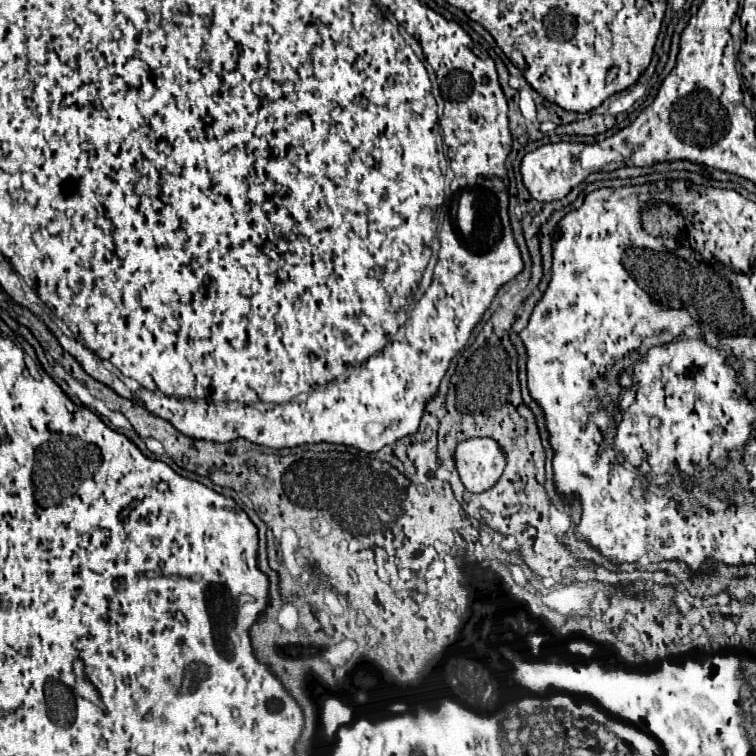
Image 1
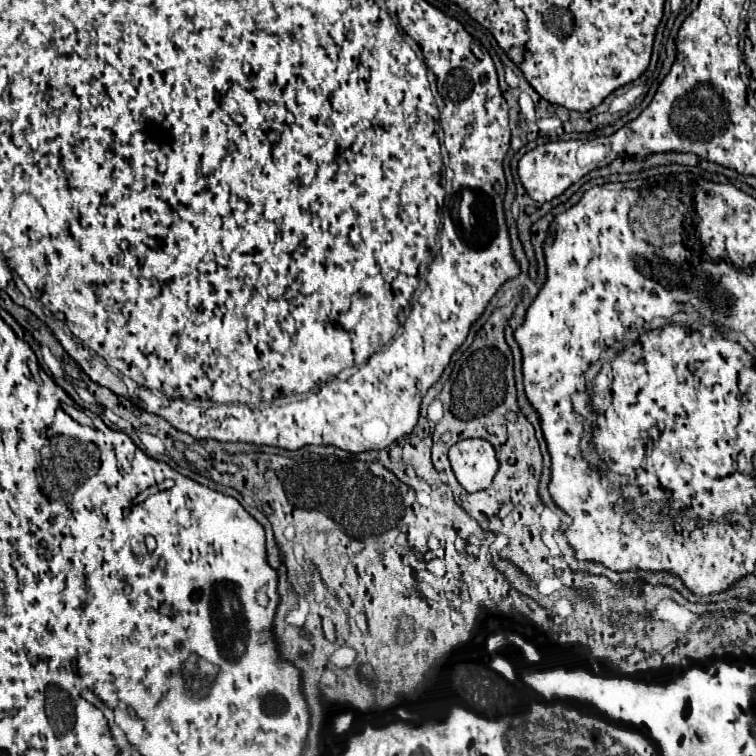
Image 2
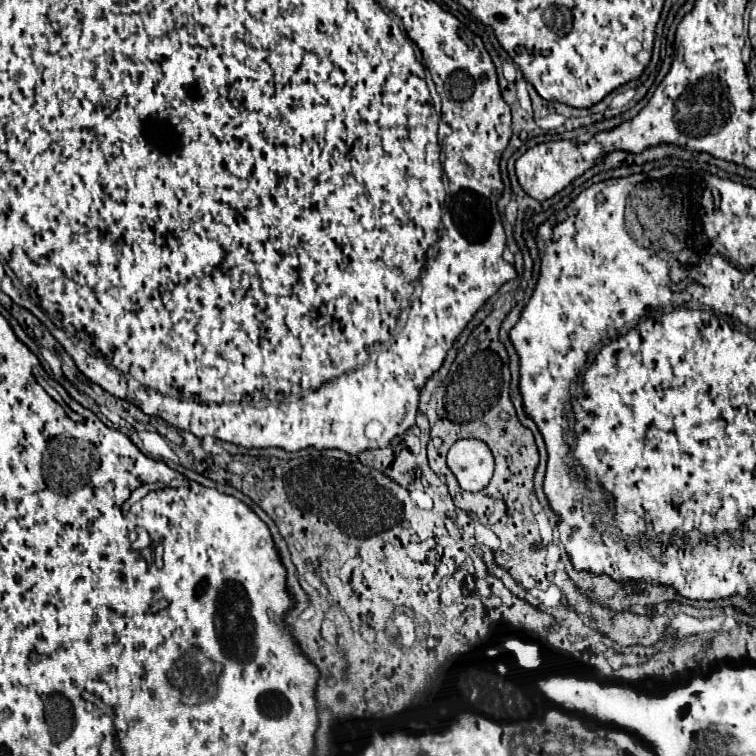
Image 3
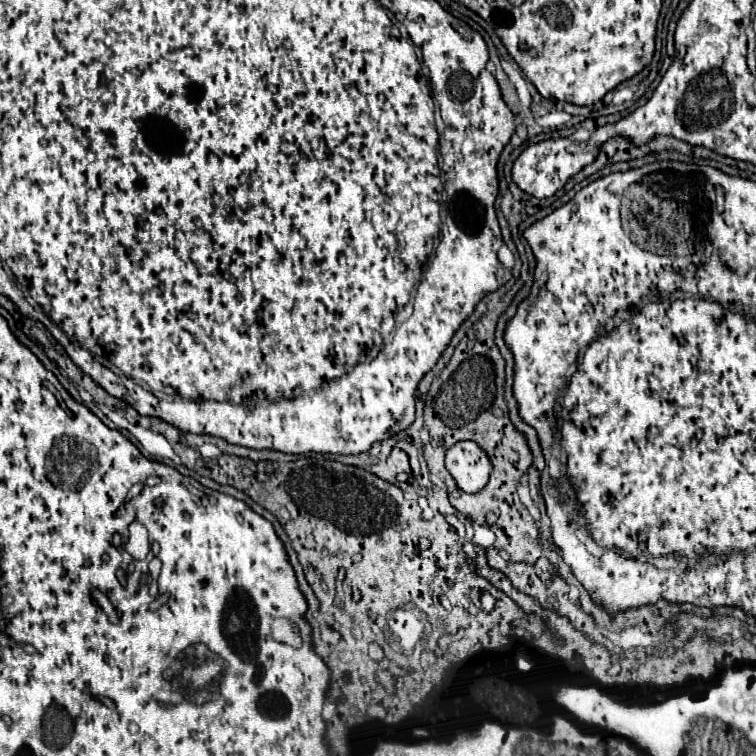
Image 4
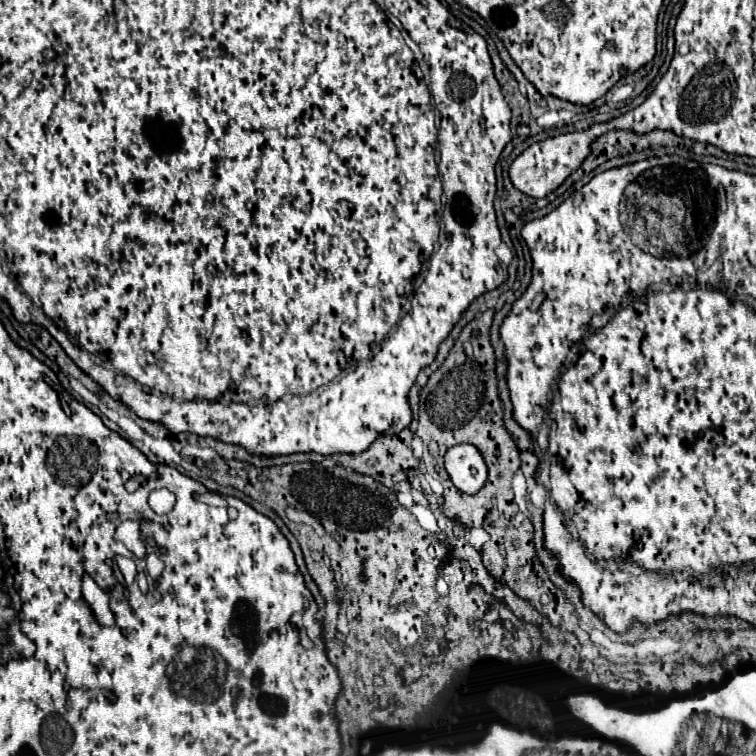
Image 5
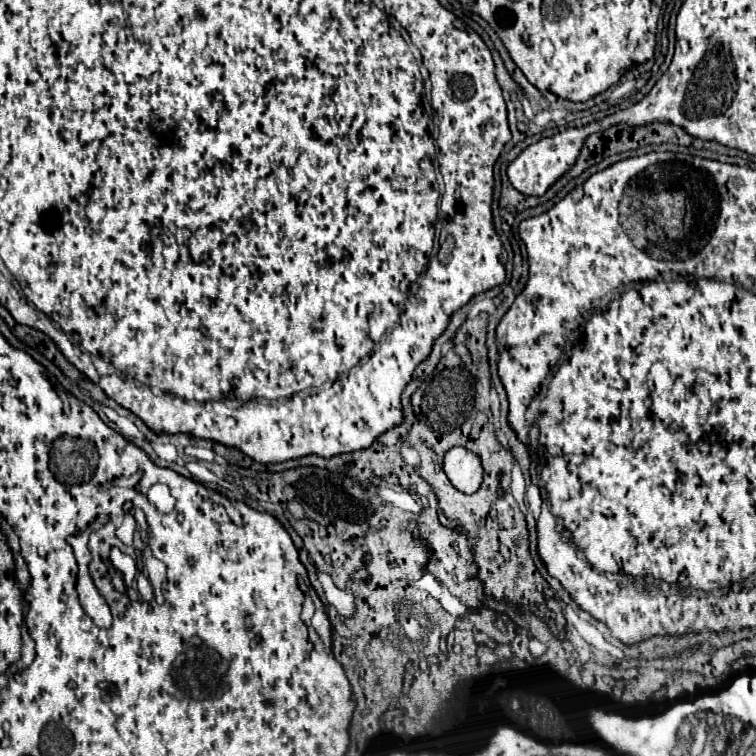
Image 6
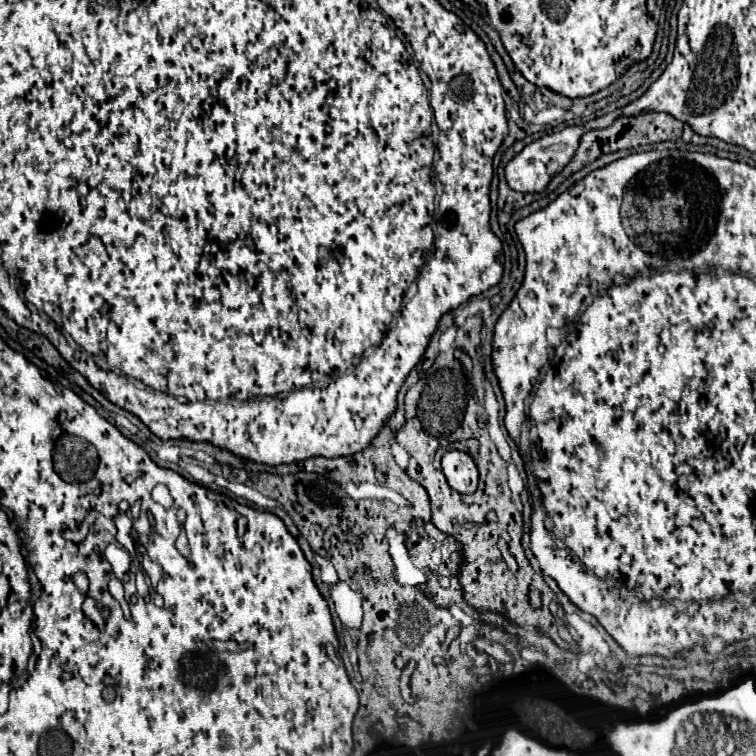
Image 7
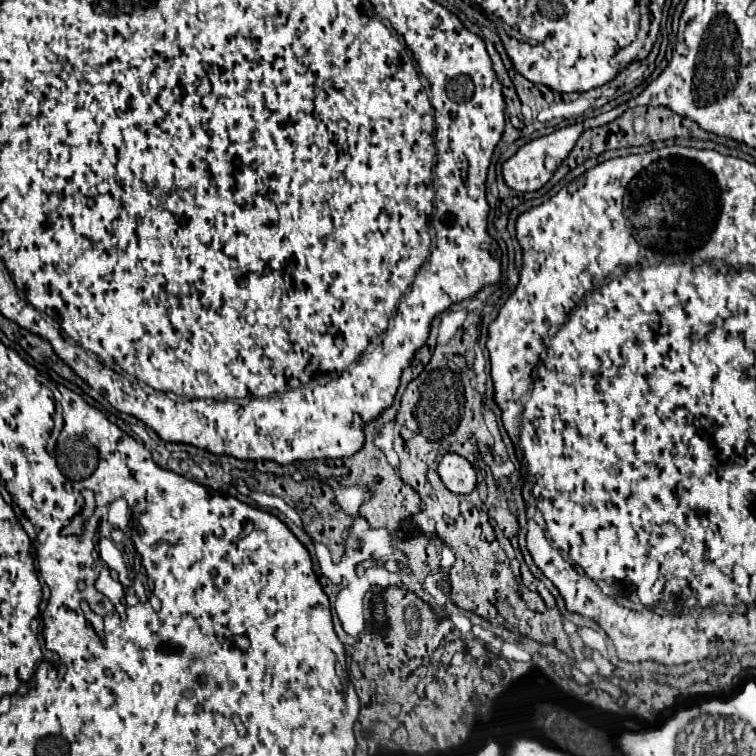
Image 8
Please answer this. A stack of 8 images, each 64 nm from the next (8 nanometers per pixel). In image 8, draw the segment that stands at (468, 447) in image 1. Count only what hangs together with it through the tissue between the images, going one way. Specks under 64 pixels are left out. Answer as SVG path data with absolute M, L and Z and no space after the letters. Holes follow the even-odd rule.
M446 454L440 460L438 474L444 480L446 488L454 494L470 494L476 488L476 470L474 466L460 454Z

